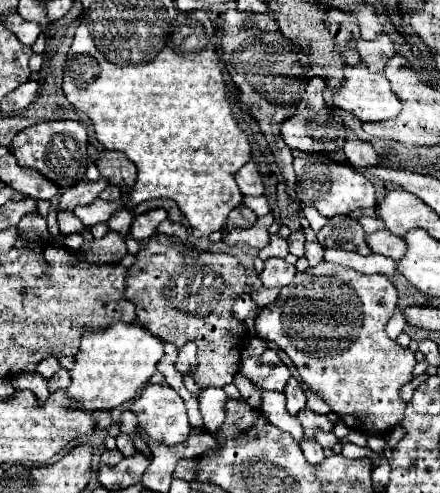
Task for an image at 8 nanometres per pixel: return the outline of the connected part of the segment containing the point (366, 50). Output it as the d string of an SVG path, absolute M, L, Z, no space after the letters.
M382 36L378 40L370 40L370 42L360 38L356 48L358 48L362 60L368 64L368 68L372 68L374 72L378 72L378 68L382 66L382 60L388 62L396 54L394 44L392 44L392 40L388 36Z

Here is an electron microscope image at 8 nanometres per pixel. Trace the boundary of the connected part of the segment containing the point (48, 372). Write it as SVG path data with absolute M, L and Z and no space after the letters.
M48 356L46 360L42 360L40 364L38 364L38 368L36 368L36 372L42 372L42 376L46 376L46 378L50 378L54 372L58 372L62 366L60 366L60 362L58 362L58 358L56 356Z

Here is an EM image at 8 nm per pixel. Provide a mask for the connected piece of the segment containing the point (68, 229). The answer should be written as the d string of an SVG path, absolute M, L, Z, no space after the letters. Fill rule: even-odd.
M58 212L58 226L62 234L82 234L84 232L84 224L80 224L80 220L72 216L72 212Z

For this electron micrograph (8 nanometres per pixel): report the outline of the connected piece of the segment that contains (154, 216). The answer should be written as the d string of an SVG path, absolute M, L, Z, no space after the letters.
M150 210L150 212L144 212L144 214L140 214L140 216L134 218L132 228L130 228L130 236L134 240L146 240L146 238L150 238L156 232L158 224L164 222L166 218L168 218L166 210Z

